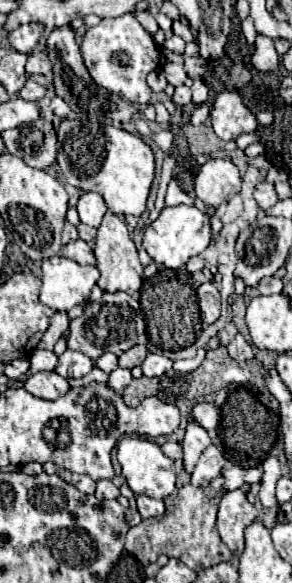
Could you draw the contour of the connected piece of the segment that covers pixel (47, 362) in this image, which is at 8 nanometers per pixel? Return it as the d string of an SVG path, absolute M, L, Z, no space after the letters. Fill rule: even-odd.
M37 348L37 350L33 352L33 356L29 358L29 372L23 374L21 378L17 378L17 382L23 384L23 382L25 382L31 374L35 374L35 372L53 370L55 364L57 364L57 356L55 356L51 350L41 350L41 348Z

